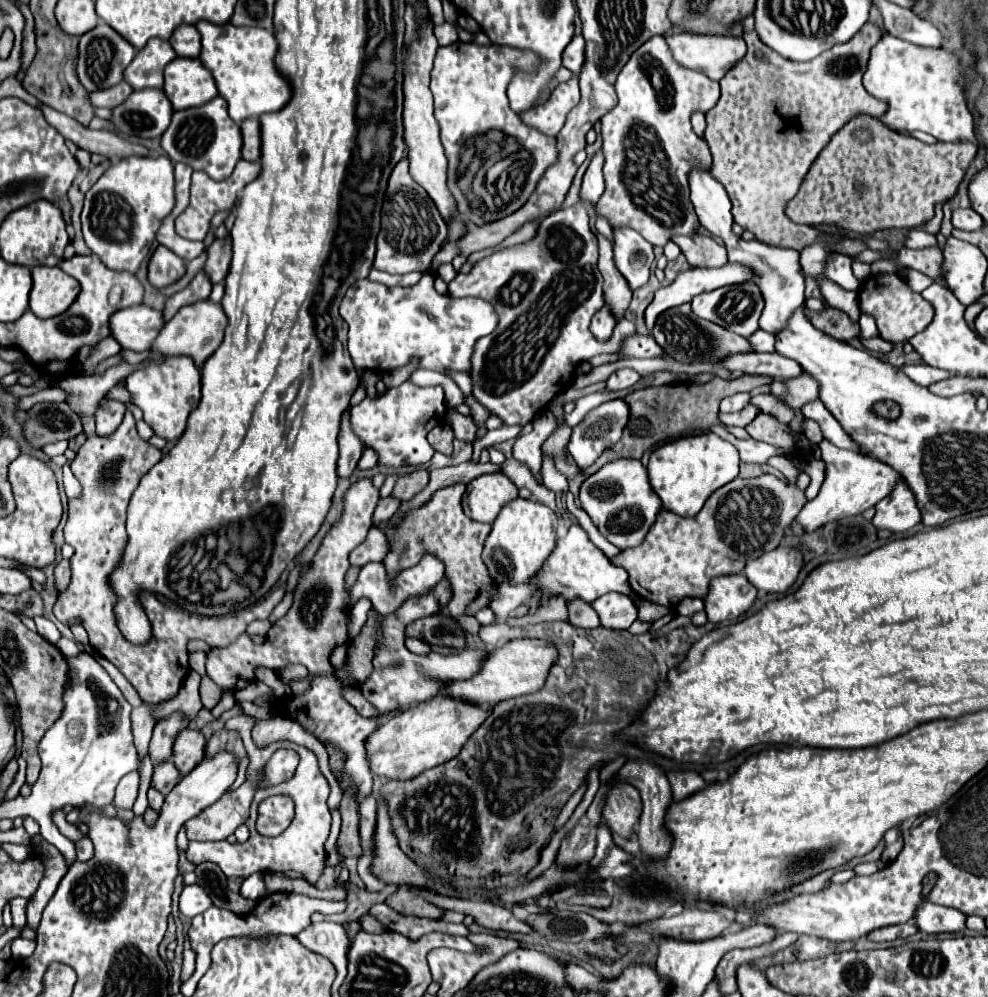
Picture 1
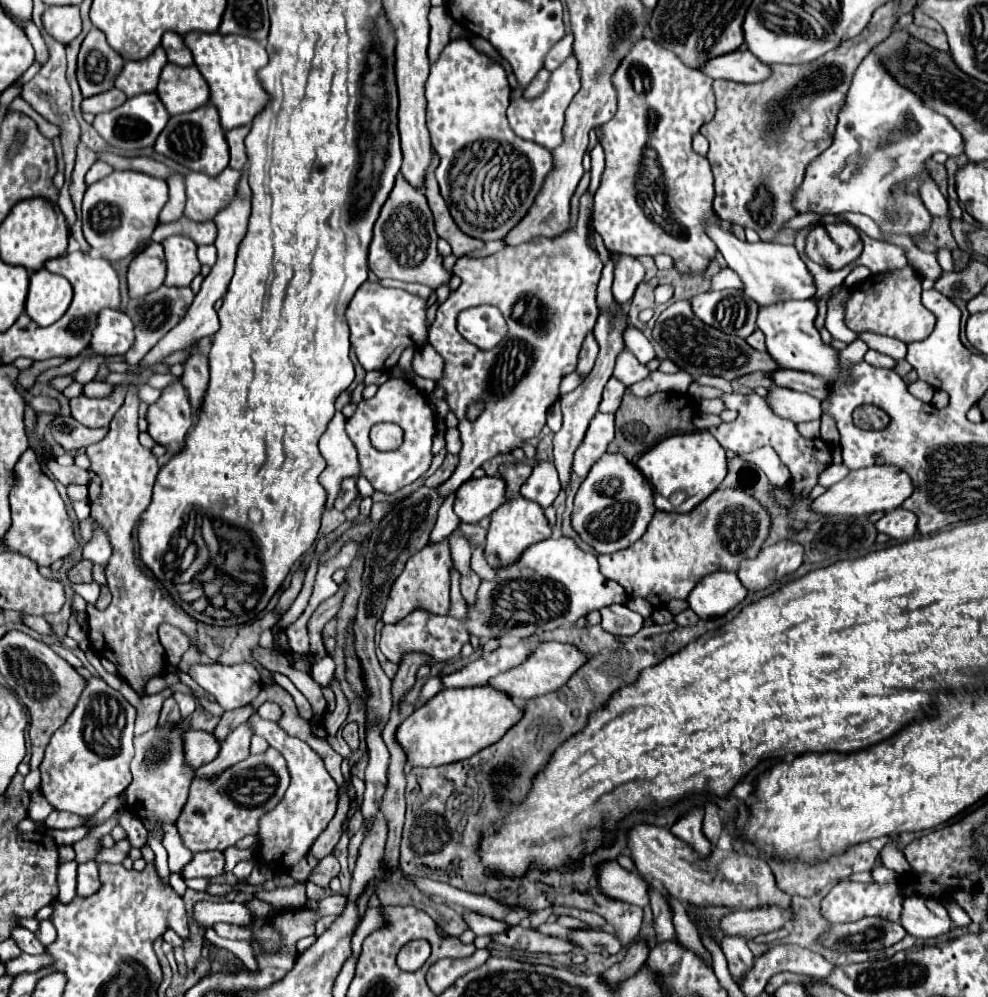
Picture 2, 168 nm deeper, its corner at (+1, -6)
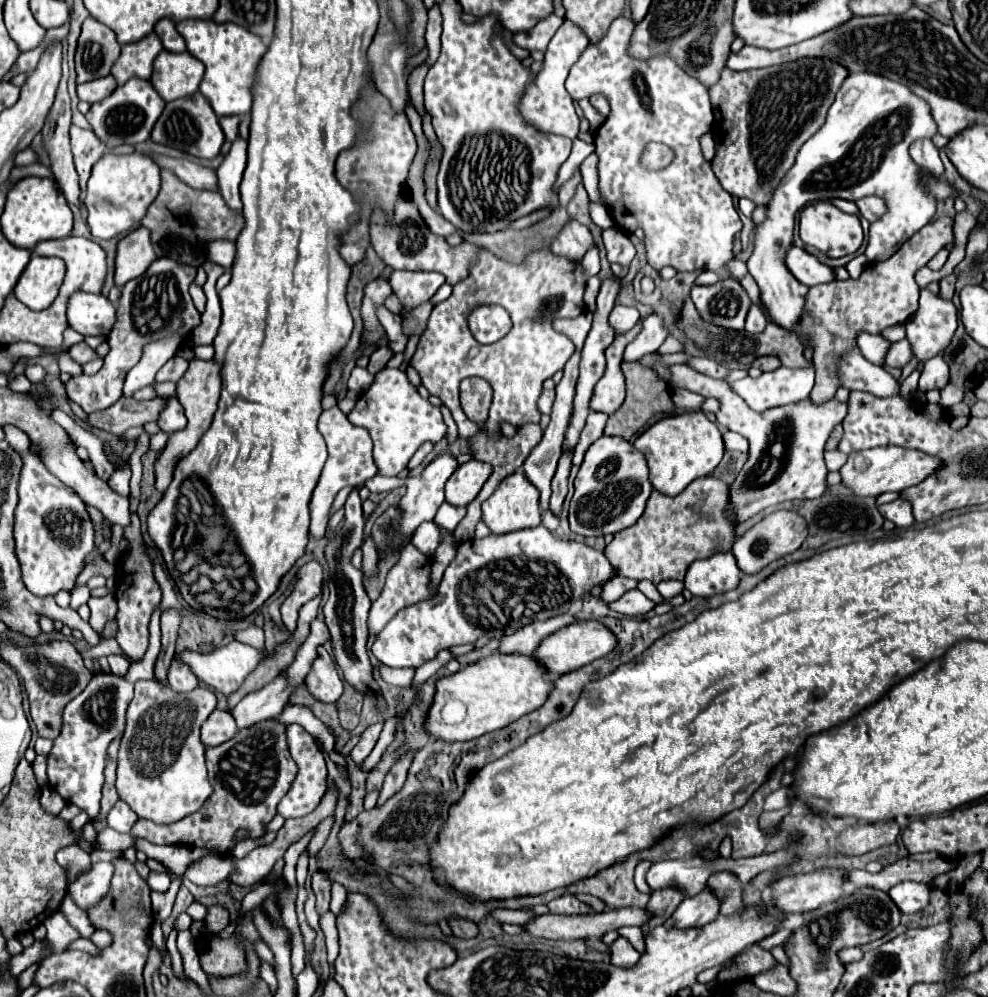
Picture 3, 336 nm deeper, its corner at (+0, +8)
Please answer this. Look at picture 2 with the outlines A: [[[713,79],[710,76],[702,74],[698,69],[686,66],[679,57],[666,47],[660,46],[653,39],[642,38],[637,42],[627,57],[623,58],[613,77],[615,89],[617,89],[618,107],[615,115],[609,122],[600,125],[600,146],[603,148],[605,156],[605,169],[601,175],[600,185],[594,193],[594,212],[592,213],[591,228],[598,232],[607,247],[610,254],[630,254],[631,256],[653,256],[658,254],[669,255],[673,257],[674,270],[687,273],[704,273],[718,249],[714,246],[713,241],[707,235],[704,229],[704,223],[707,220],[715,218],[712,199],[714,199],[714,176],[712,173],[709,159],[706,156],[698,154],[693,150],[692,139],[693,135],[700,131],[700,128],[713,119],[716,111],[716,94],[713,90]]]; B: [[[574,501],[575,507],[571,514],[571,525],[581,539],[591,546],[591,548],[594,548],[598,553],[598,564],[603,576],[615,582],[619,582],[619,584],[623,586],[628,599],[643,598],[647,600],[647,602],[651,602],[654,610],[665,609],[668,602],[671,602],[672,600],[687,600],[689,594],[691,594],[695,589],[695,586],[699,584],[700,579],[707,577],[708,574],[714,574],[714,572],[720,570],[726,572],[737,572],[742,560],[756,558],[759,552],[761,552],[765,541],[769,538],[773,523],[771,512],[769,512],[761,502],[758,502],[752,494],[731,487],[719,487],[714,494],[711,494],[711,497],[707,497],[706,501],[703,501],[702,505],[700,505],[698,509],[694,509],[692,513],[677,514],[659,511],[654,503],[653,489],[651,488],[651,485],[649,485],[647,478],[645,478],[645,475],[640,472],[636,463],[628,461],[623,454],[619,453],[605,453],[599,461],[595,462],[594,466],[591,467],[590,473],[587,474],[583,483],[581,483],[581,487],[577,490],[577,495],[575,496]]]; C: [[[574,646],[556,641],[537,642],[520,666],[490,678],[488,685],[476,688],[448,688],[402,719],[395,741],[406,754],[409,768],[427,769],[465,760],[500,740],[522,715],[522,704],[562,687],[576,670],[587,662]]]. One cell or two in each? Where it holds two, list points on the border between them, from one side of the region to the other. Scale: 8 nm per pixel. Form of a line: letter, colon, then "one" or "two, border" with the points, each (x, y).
A: one
B: two, border (657, 510), (648, 522), (642, 536), (636, 541), (619, 551), (598, 555)
C: two, border (487, 685), (501, 691), (520, 706)

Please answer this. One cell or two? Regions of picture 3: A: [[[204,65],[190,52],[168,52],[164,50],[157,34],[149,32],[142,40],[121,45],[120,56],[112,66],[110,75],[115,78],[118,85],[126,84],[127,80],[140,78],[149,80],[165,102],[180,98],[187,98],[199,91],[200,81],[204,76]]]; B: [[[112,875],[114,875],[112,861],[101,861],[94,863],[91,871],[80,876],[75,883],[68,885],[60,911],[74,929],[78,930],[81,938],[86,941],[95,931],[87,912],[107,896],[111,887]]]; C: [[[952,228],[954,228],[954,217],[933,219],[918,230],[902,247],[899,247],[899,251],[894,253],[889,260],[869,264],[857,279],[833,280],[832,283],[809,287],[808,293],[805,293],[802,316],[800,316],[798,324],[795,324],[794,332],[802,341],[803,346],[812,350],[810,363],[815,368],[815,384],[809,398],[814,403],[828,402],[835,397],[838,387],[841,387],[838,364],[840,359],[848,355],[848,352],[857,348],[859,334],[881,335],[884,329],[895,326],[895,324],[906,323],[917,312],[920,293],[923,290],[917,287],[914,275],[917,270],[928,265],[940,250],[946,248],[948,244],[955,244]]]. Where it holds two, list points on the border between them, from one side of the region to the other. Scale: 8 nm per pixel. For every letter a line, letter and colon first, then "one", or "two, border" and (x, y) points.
A: two, border (163, 49), (153, 59), (149, 79)
B: two, border (67, 894), (75, 904), (86, 913)
C: one

